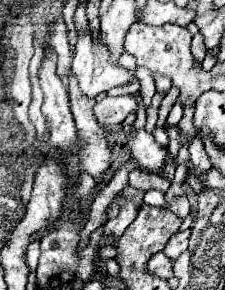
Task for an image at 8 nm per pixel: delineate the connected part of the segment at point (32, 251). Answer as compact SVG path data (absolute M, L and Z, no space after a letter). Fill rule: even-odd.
M35 238L27 249L27 265L29 272L36 272L40 257L40 239Z

